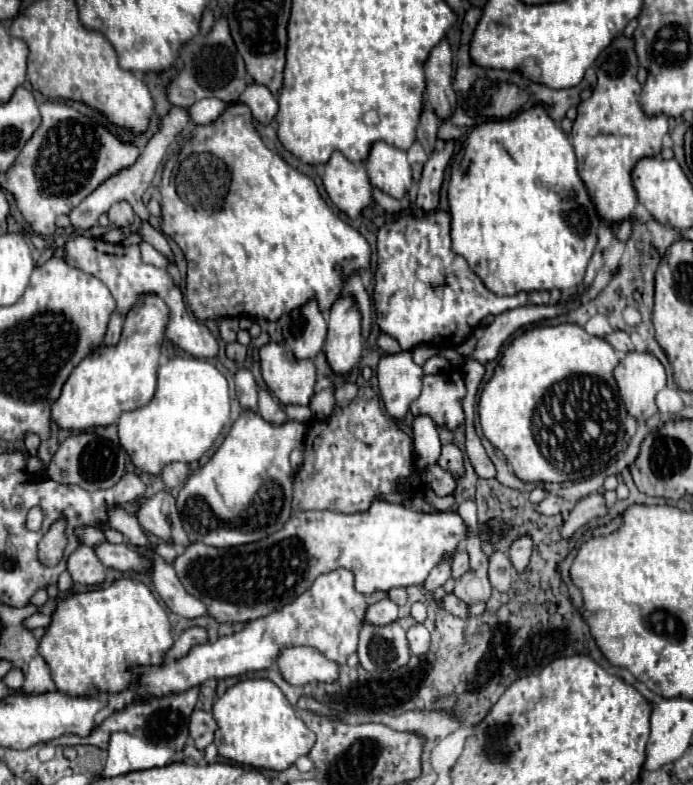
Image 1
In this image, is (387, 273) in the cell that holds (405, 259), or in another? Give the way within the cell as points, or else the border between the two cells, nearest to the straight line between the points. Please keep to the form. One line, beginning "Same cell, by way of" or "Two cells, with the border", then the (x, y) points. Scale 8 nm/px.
Same cell, by way of (394, 262)

